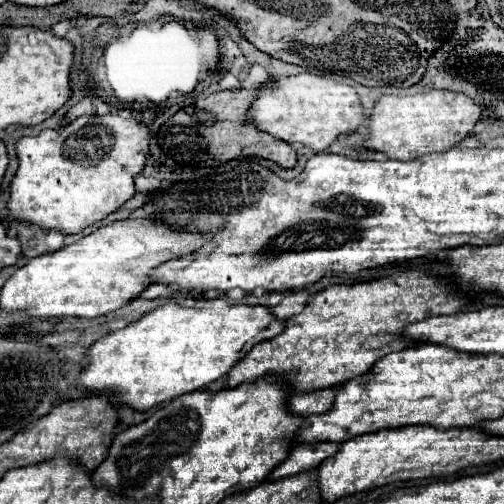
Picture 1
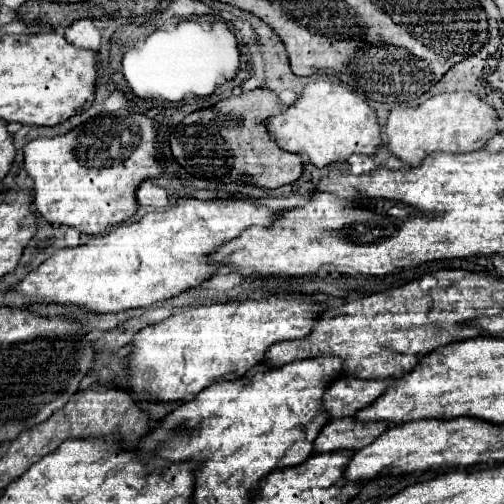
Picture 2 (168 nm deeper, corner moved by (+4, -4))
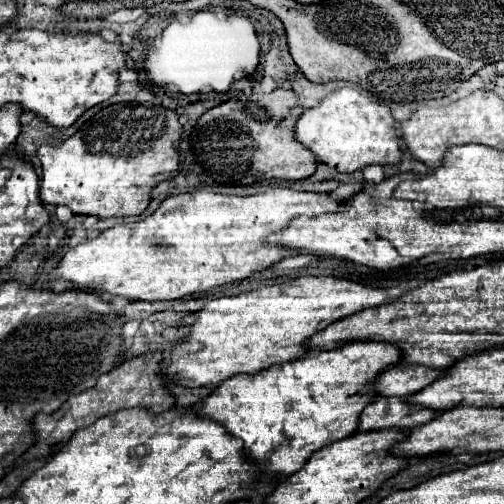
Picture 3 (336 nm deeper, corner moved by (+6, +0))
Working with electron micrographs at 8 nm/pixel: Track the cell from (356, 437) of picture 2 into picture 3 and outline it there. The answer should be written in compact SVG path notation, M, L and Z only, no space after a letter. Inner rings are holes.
M379 398L365 406L359 416L359 432L373 430L409 430L427 420L433 420L435 412L421 406L411 406L405 398Z

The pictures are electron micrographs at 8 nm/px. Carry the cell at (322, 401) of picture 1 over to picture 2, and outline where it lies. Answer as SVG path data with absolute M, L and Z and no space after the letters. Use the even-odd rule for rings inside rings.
M341 376L331 384L325 392L323 404L331 418L353 416L365 406L371 406L375 398L379 398L389 386L393 386L393 378L389 380L359 380L351 376Z

